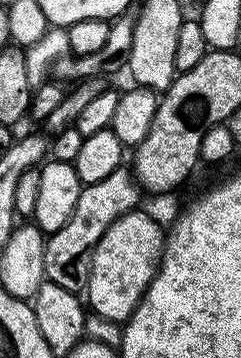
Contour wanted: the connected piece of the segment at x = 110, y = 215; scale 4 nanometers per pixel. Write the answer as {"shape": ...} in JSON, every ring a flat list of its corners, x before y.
{"shape":[[120,166,103,181,83,184,78,193,78,205,70,213,70,221,62,229,51,232,44,240,44,278,62,289,83,292,90,281,90,265,94,261,94,249,102,241,102,233,126,213,141,206,142,188,136,176,127,166]]}

